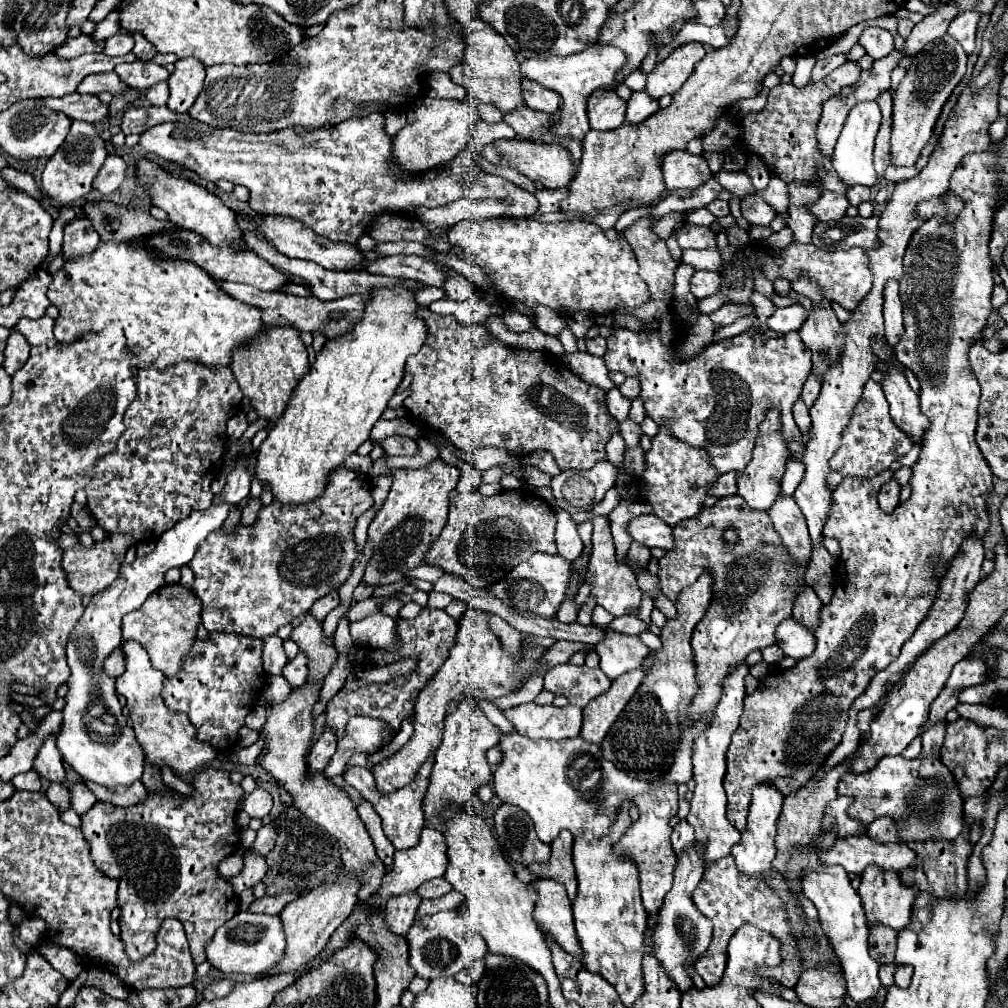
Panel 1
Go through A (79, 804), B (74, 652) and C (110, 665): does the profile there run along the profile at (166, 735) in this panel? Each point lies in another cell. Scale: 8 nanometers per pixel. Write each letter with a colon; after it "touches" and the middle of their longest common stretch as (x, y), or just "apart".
A: apart
B: touches (139, 742)
C: touches (124, 664)

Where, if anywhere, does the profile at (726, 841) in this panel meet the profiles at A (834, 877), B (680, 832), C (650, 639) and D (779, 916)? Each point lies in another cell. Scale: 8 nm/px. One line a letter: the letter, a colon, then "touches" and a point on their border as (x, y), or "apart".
A: apart
B: touches (692, 829)
C: apart
D: touches (717, 859)

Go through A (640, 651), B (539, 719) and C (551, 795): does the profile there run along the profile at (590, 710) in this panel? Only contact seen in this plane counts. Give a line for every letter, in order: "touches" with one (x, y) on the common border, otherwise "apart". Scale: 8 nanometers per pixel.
A: touches (627, 673)
B: touches (582, 721)
C: touches (589, 742)

